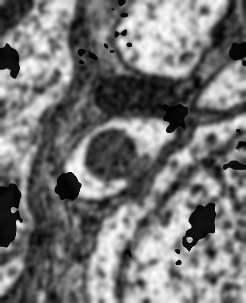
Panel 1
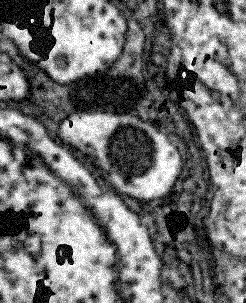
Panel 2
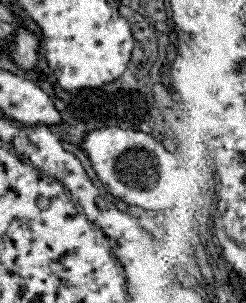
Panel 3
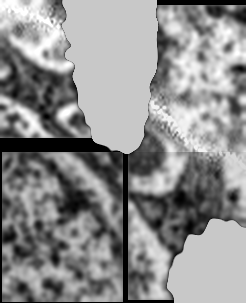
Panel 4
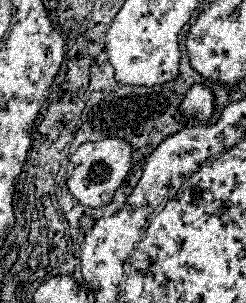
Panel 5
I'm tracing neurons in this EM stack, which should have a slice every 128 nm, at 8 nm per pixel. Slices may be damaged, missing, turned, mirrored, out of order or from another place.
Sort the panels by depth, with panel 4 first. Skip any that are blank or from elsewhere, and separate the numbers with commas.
4, 2, 1, 3, 5

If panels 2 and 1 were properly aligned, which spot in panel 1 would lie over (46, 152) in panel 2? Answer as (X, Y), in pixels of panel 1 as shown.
(199, 152)

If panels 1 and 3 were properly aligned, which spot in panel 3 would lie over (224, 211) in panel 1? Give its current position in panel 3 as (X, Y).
(19, 218)

